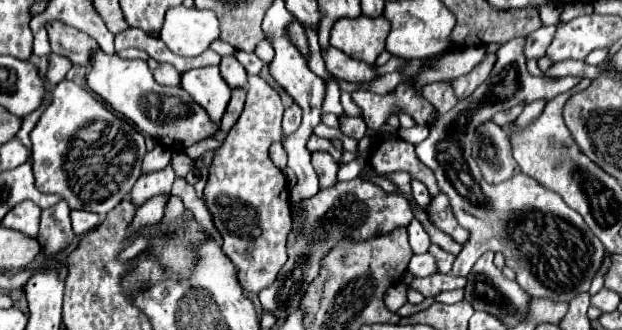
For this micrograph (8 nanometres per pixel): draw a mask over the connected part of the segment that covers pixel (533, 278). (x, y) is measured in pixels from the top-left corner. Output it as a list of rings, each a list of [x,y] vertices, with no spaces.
[[[515,37],[499,47],[497,63],[489,79],[479,85],[471,97],[457,101],[451,111],[435,119],[429,127],[429,137],[417,145],[417,157],[435,173],[439,189],[451,199],[459,225],[471,231],[471,239],[463,245],[463,251],[453,263],[453,275],[467,277],[473,263],[483,253],[501,251],[505,263],[517,273],[517,283],[531,297],[571,301],[575,295],[589,291],[591,279],[605,255],[603,243],[591,233],[577,211],[567,207],[557,193],[541,187],[535,179],[523,173],[499,185],[489,185],[485,179],[479,179],[481,171],[471,153],[477,127],[489,121],[497,111],[511,109],[519,103],[529,105],[537,99],[551,101],[555,95],[569,91],[581,81],[581,77],[547,81],[545,77],[529,75],[523,43],[525,37]]]

